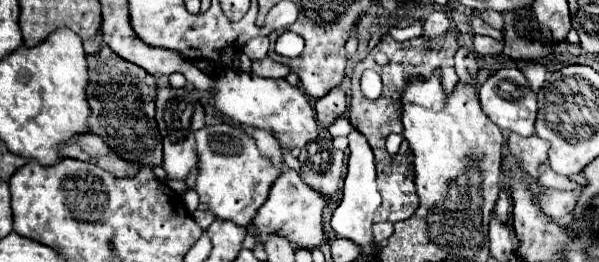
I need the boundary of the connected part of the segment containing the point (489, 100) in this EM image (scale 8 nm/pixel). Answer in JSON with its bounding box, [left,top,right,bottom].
[480,69,536,137]

